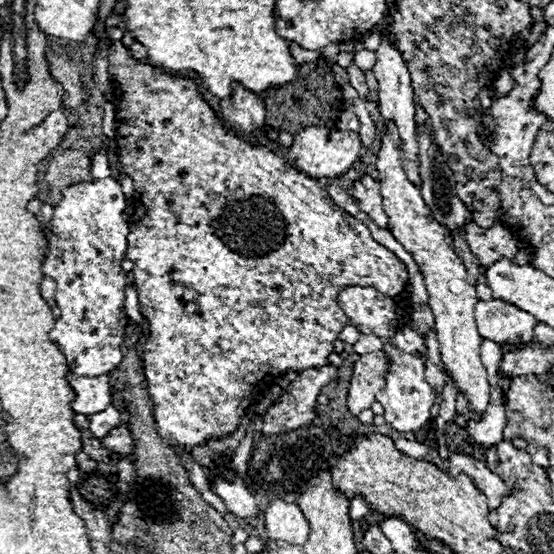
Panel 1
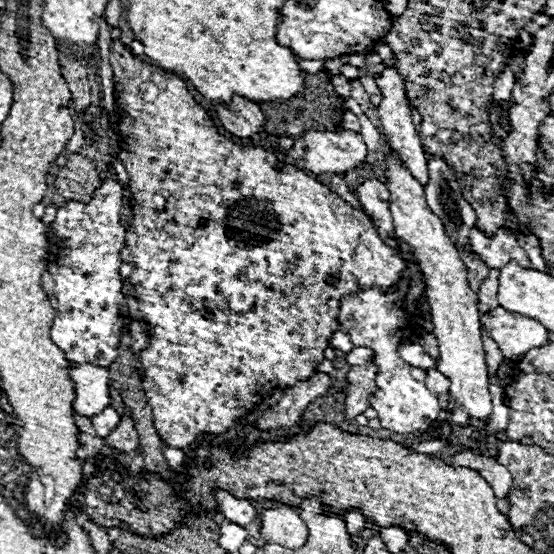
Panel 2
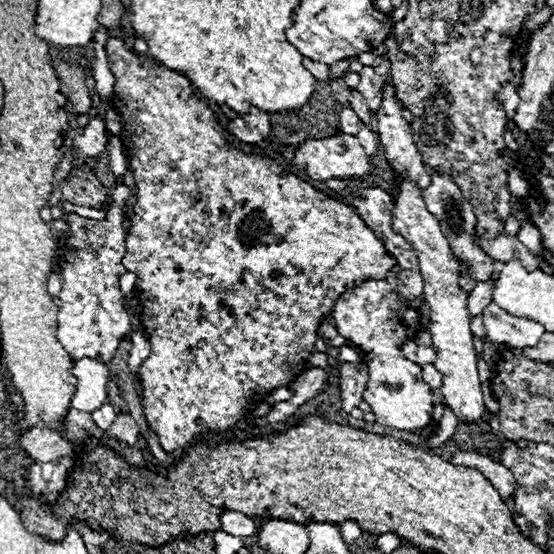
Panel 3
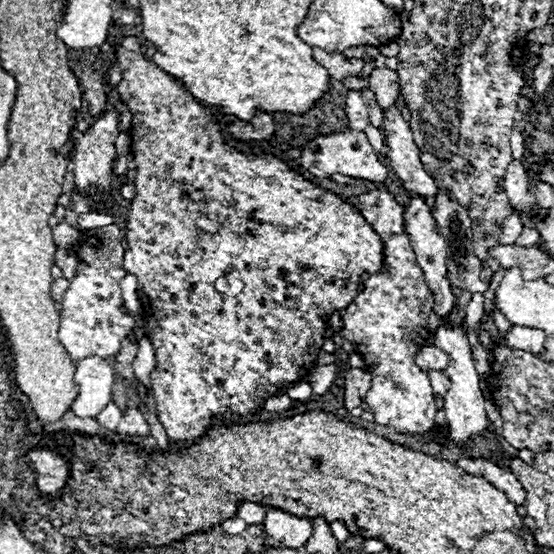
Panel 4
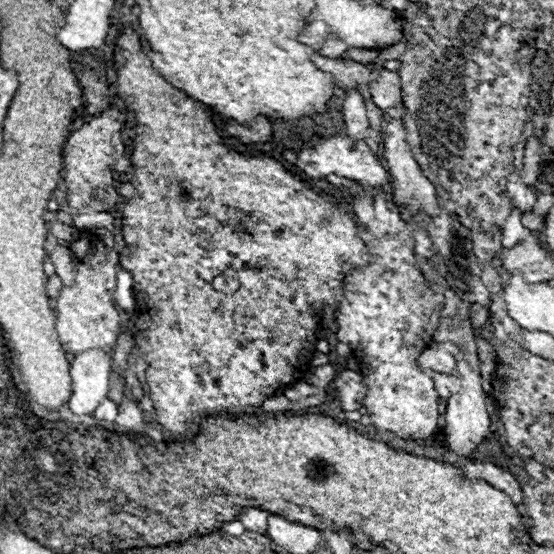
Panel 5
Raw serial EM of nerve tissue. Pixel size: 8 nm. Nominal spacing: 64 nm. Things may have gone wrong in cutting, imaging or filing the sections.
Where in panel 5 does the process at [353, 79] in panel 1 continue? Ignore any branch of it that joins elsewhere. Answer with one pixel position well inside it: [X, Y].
[376, 115]

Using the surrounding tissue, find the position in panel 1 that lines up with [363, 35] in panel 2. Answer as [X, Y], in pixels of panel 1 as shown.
[365, 23]

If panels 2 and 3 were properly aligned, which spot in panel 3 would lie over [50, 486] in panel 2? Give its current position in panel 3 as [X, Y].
[47, 477]

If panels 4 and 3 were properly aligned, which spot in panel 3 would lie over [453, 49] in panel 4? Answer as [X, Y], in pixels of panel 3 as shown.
[451, 44]

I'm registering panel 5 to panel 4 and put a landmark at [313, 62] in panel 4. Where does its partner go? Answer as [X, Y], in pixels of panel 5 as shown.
[308, 64]

